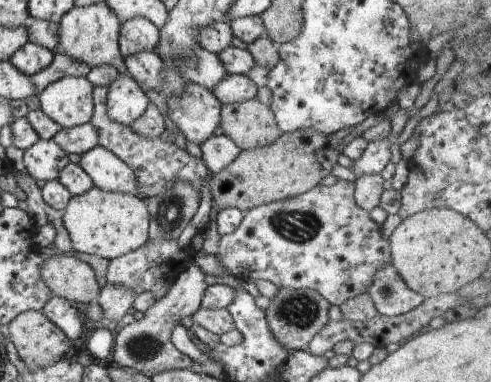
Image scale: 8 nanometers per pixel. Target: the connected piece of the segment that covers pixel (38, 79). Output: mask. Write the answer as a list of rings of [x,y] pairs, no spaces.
[[[55,52],[53,62],[40,72],[31,75],[31,82],[37,90],[37,95],[47,88],[49,84],[64,78],[65,76],[87,77],[91,70],[89,64],[73,60],[61,52]]]

